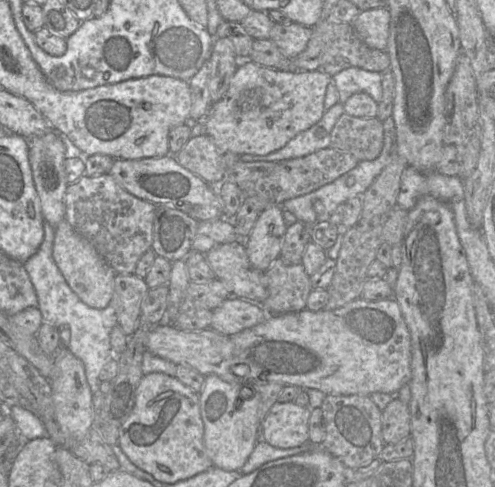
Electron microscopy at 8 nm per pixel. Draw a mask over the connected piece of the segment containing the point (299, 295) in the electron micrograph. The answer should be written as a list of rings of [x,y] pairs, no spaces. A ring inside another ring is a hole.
[[[280,257],[265,272],[267,298],[260,304],[268,316],[304,310],[312,291],[303,265],[289,265]]]

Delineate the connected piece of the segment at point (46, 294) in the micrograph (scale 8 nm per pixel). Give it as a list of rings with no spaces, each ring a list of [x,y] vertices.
[[[44,221],[43,242],[23,265],[34,286],[38,298],[37,308],[42,314],[43,323],[58,329],[69,329],[70,341],[67,348],[82,361],[90,391],[95,394],[100,392],[99,374],[103,366],[111,359],[117,361],[117,355],[112,352],[110,344],[111,330],[118,325],[116,311],[112,306],[105,309],[90,308],[71,290],[53,258],[54,236],[55,228]]]

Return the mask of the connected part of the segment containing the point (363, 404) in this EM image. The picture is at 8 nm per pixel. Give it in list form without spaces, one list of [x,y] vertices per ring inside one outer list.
[[[326,395],[320,406],[326,436],[319,445],[339,459],[347,468],[357,469],[378,458],[386,445],[382,437],[382,410],[369,396]]]

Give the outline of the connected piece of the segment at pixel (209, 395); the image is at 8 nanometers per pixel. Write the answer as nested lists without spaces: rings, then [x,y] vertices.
[[[216,375],[205,376],[199,393],[200,414],[204,424],[204,445],[214,467],[225,471],[240,471],[260,440],[259,395],[256,392],[252,395],[251,389],[252,385],[231,384]]]

